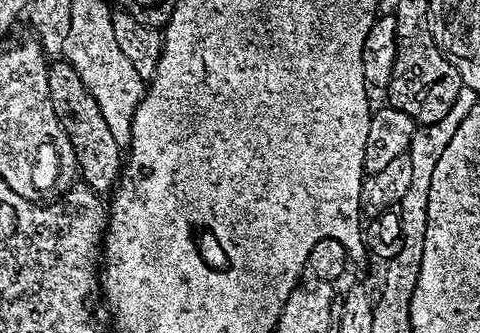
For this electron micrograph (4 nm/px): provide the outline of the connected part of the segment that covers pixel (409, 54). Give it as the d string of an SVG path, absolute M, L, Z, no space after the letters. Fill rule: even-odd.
M411 46L402 52L396 51L392 77L387 84L385 96L388 97L386 100L391 107L411 116L416 126L423 126L444 119L454 101L461 96L463 88L459 72L446 57L434 51L424 51Z

